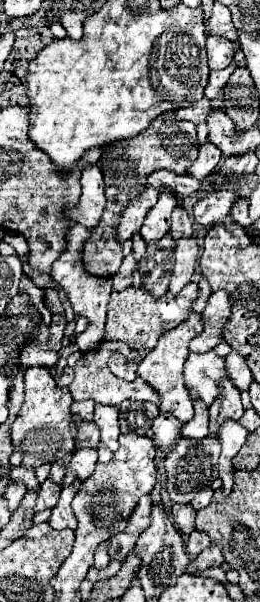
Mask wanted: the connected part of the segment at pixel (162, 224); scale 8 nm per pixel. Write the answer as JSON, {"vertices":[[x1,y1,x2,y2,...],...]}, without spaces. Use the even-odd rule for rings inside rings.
{"vertices":[[160,189,158,203,150,209,140,229,140,235,146,243,158,243,170,231,170,213,178,205,176,197,168,189]]}

